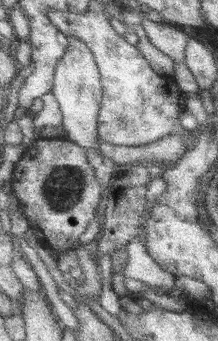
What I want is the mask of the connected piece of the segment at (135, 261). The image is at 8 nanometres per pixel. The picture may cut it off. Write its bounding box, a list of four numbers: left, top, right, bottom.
[122,238,177,294]

